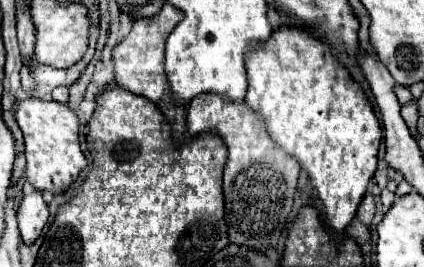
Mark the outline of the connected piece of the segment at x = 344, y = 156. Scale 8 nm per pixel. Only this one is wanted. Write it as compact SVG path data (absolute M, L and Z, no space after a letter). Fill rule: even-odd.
M282 26L280 30L272 32L272 38L268 42L252 48L246 56L246 72L248 94L244 102L264 120L268 136L272 136L272 140L284 152L288 152L288 156L300 162L320 202L324 204L328 224L336 232L344 232L346 226L354 220L370 178L376 172L378 146L382 140L378 118L374 116L360 84L356 84L350 78L348 70L334 60L328 44L314 38L308 30L296 26Z

